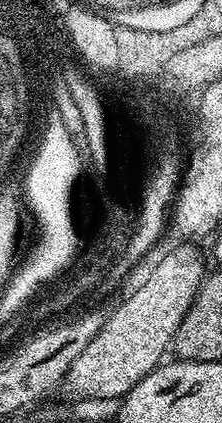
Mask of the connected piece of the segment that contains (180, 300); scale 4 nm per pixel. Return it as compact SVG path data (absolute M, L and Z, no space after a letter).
M196 246L180 247L184 248L170 249L153 266L152 273L112 313L104 316L104 324L98 330L98 334L94 334L94 338L90 338L90 346L86 346L86 350L82 350L82 354L78 354L78 358L74 358L70 370L64 375L63 391L68 391L76 398L113 400L114 402L123 399L129 390L138 386L138 382L142 378L146 378L146 374L150 374L162 363L165 359L164 351L167 348L169 351L170 345L175 341L178 326L196 297L200 281L206 275L206 267L204 268L203 262L200 261L199 250L192 248Z

